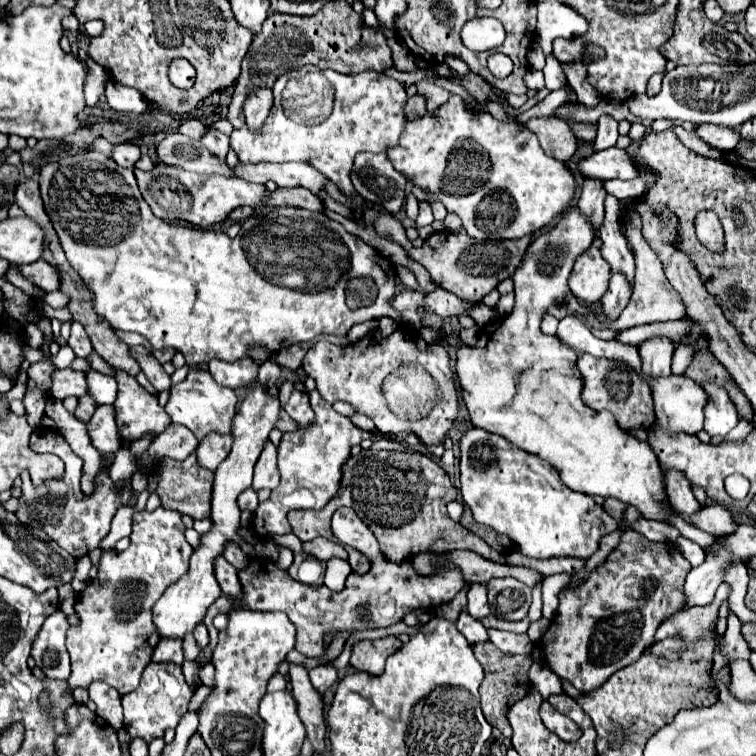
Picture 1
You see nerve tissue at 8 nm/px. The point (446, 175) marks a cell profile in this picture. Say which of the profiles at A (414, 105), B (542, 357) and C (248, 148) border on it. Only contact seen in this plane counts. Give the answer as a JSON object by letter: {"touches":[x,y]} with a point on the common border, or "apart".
{"A":{"touches":[416,118]},"B":{"touches":[560,214]},"C":{"touches":[398,139]}}

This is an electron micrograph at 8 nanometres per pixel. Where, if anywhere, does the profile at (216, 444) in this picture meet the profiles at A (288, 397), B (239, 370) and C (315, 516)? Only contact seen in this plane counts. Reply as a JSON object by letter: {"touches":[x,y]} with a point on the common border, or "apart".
{"A":"apart","B":"apart","C":"apart"}

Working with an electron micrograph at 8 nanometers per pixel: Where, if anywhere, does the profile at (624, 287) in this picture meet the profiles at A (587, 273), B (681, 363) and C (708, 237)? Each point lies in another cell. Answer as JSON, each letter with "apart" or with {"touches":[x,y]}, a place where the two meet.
{"A":{"touches":[606,289]},"B":"apart","C":"apart"}

